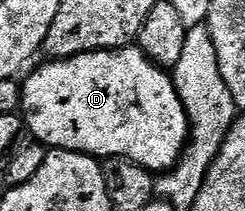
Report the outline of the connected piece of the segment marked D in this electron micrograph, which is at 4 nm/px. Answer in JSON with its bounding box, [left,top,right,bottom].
[20,47,188,171]

